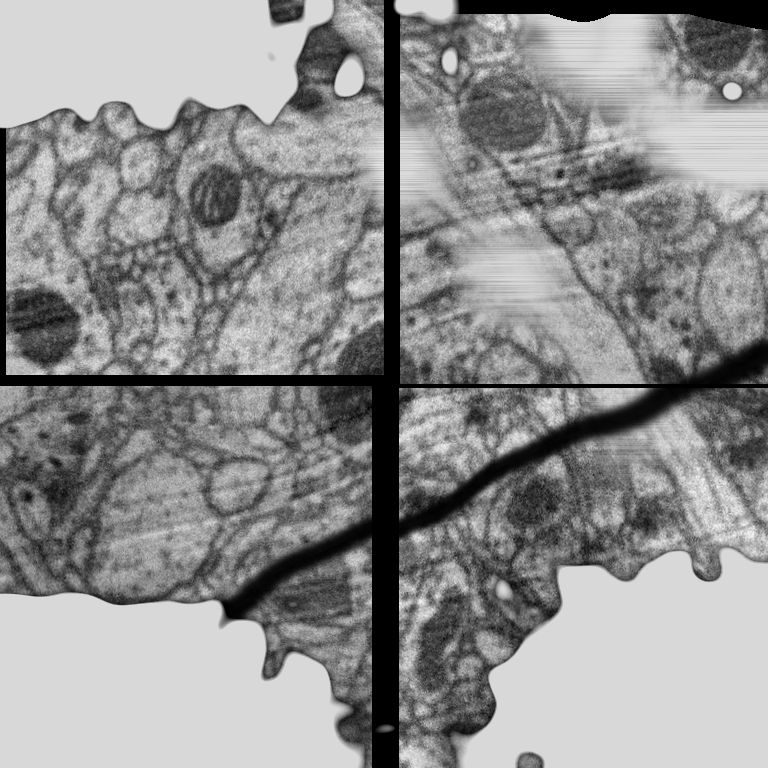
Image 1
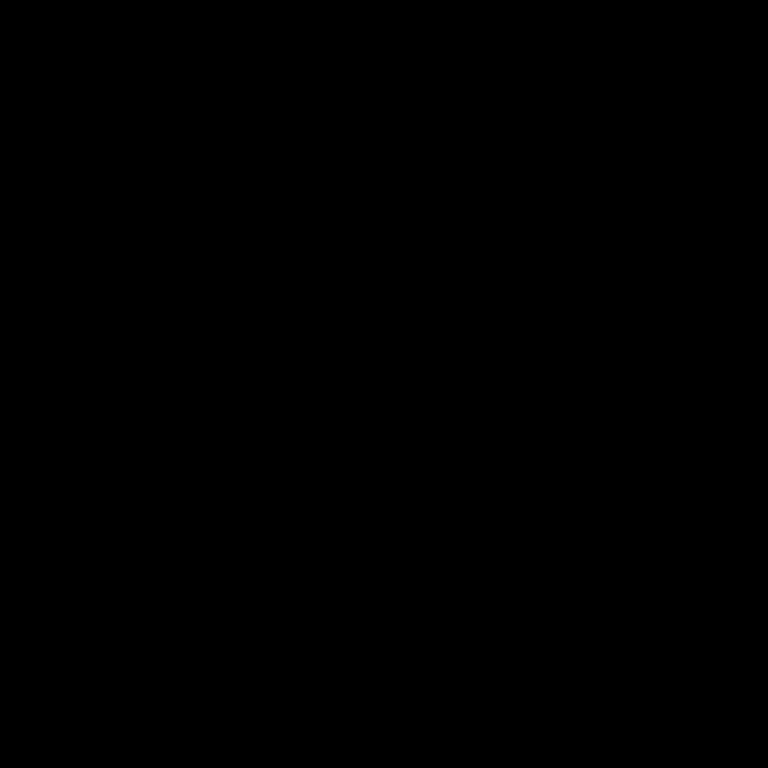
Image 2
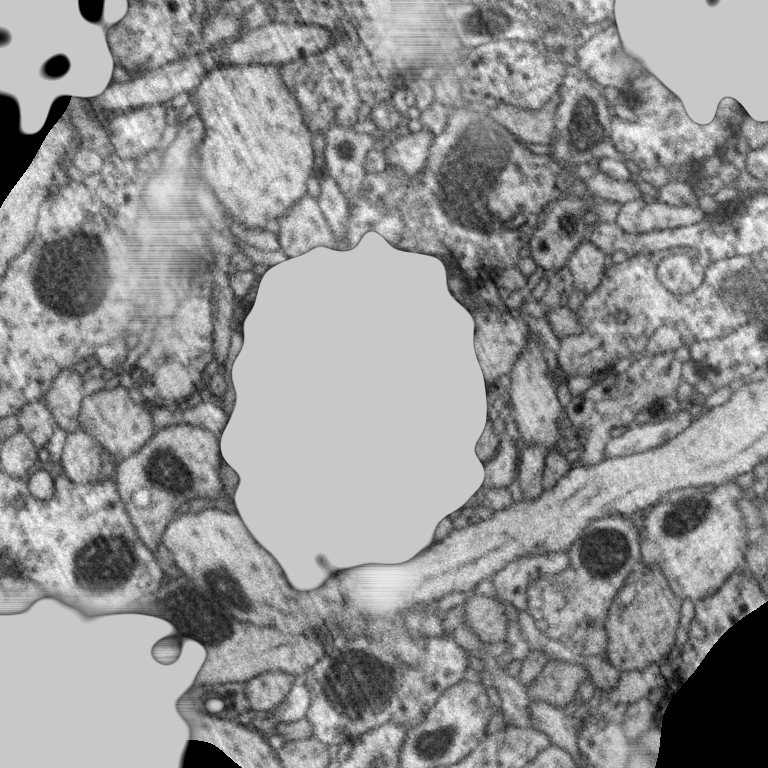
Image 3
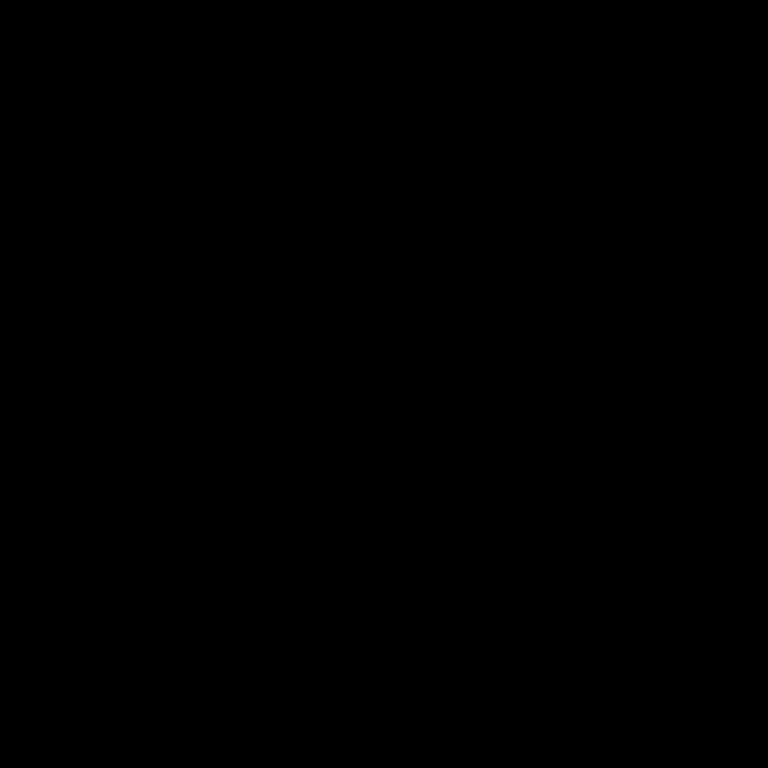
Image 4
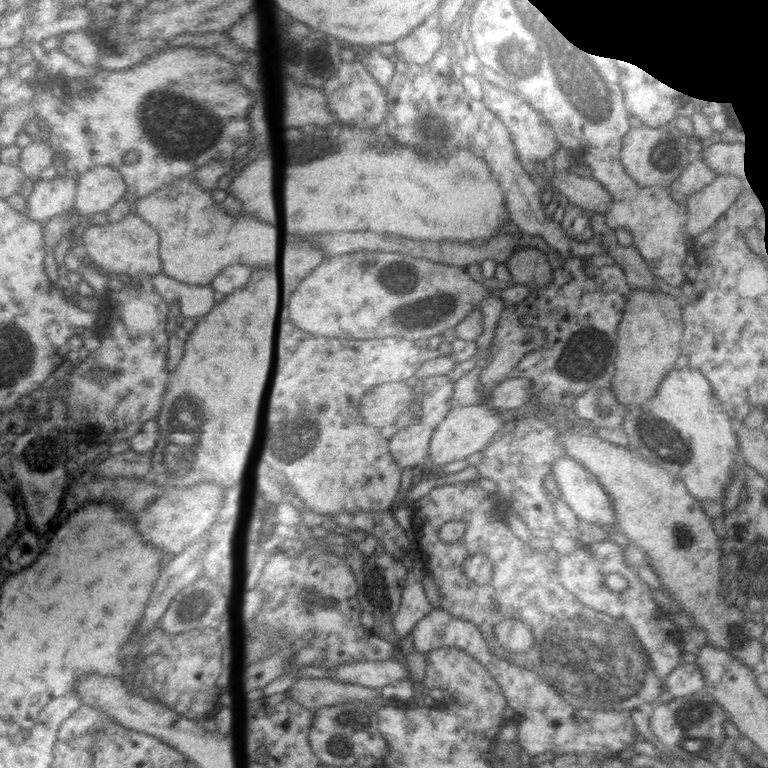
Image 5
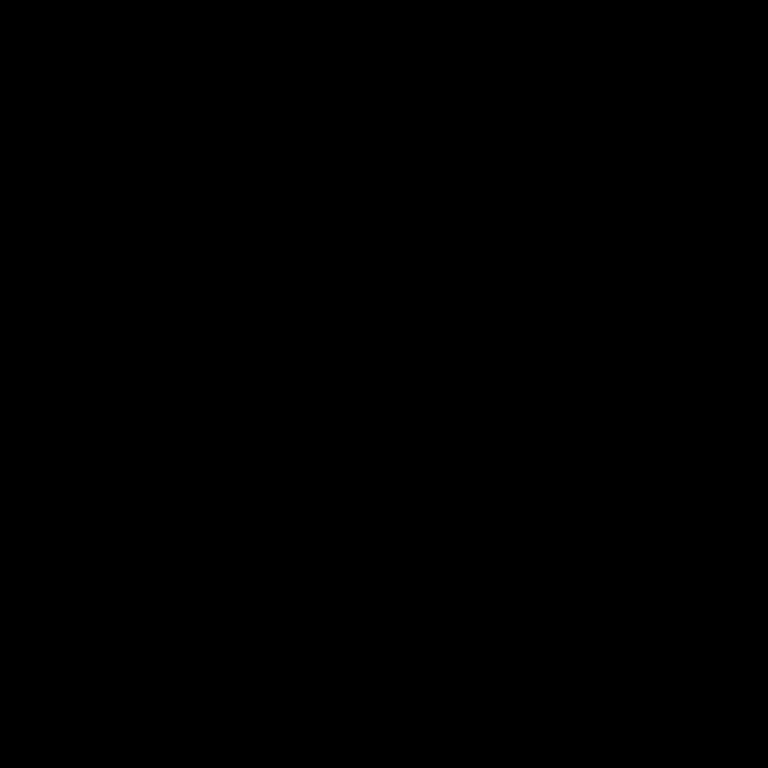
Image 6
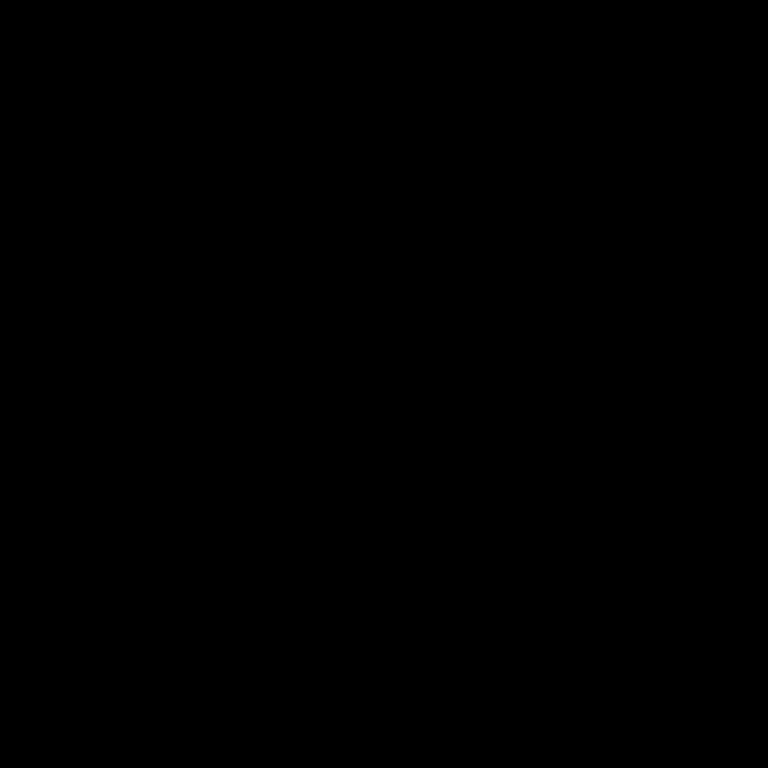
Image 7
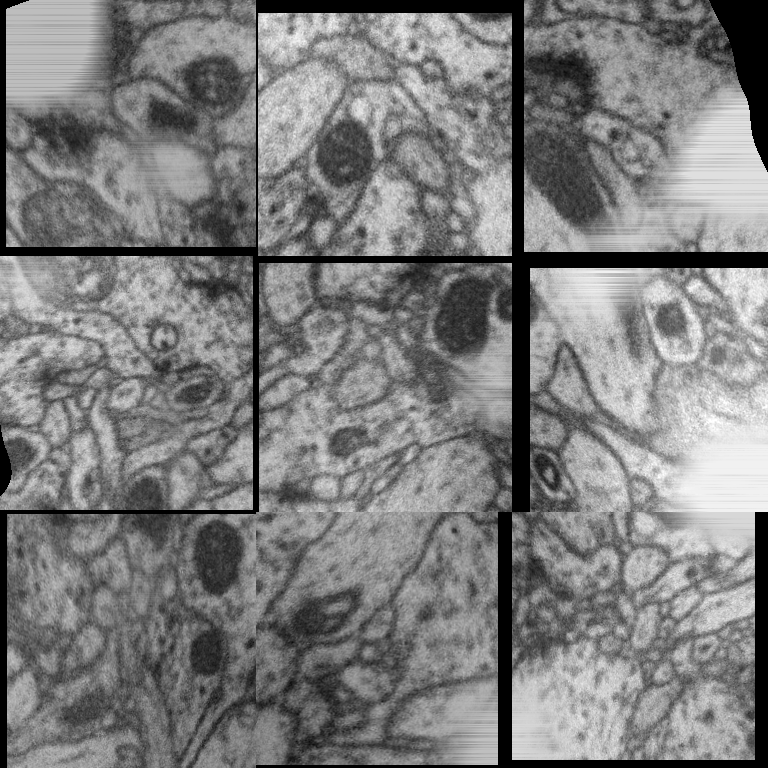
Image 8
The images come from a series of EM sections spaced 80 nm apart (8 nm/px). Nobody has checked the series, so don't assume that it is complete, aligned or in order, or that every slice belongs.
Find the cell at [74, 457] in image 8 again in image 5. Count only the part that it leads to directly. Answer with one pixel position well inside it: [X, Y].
[379, 675]

